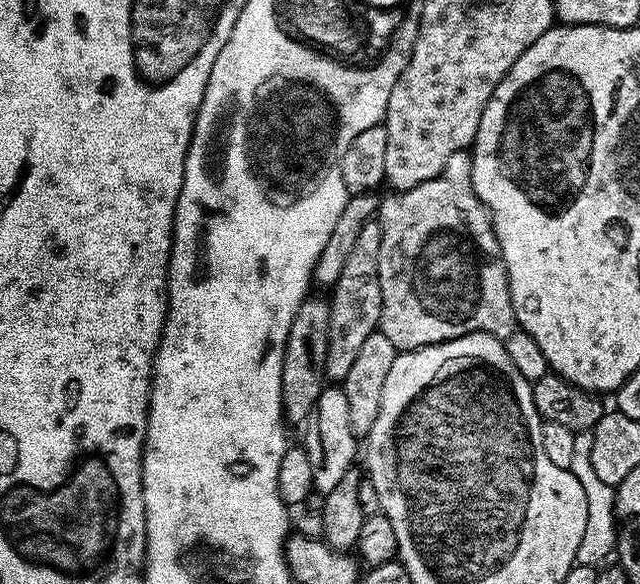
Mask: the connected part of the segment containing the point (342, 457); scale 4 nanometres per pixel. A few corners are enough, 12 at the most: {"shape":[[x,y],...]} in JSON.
{"shape":[[322,387],[305,430],[313,491],[359,456],[344,387]]}

